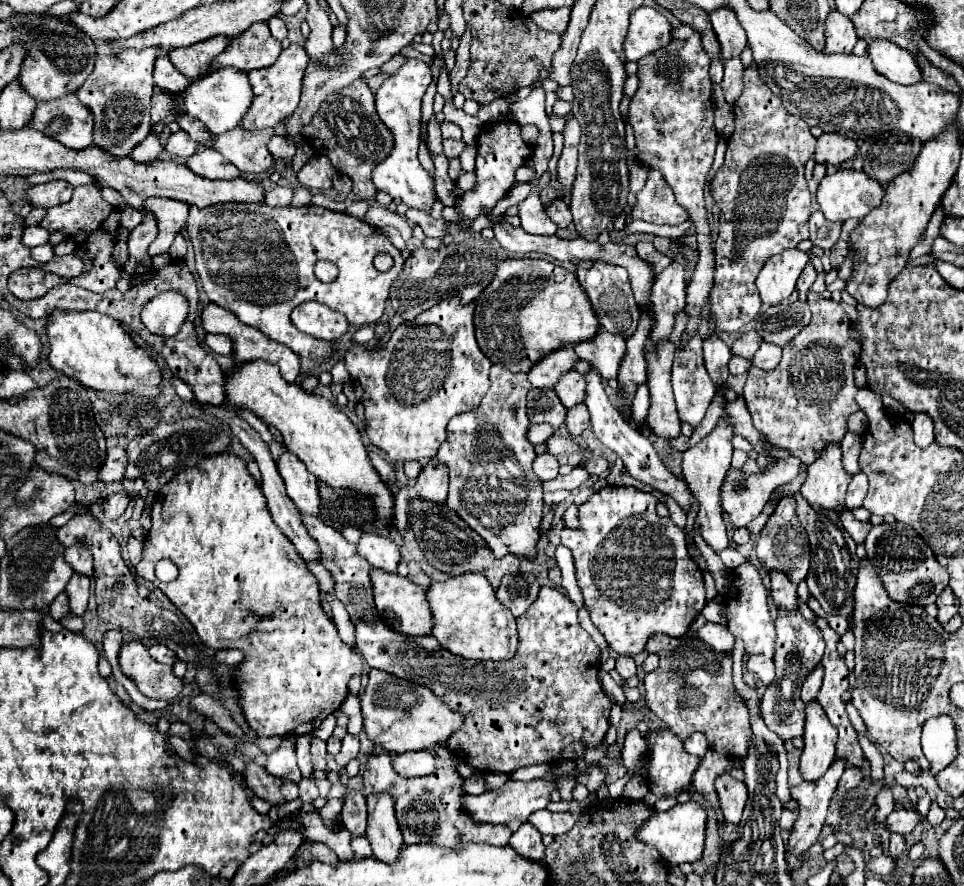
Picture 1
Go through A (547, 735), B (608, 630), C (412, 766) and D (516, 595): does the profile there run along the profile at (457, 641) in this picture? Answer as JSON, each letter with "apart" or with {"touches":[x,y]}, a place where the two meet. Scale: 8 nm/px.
{"A":{"touches":[477,660]},"B":"apart","C":"apart","D":{"touches":[504,605]}}

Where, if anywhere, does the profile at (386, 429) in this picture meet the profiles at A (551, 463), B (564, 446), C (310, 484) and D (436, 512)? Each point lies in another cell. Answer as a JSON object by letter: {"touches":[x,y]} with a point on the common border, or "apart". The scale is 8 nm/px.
{"A":"apart","B":"apart","C":"apart","D":"apart"}

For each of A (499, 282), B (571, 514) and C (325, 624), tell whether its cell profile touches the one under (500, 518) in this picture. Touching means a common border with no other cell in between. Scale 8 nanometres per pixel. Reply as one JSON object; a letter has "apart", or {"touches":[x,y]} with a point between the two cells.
{"A":{"touches":[509,369]},"B":"apart","C":"apart"}

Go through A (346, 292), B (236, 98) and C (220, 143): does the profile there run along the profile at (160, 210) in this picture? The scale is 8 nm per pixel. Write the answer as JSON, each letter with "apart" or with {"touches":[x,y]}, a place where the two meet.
{"A":{"touches":[188,215]},"B":"apart","C":"apart"}

